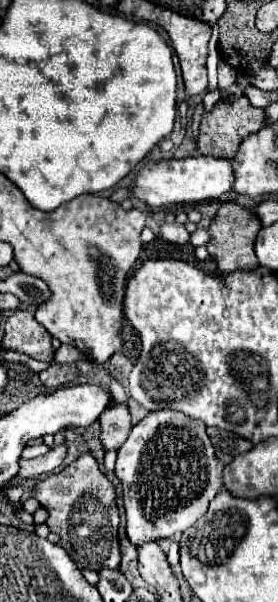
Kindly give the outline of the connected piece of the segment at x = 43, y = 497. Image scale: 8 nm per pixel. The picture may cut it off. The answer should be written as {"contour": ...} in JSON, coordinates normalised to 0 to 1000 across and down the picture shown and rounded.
{"contour":[[[299,752],[219,786],[176,789],[169,796],[140,799],[119,812],[119,826],[176,846],[176,879],[219,889],[212,905],[284,942],[349,952],[363,945],[428,945],[435,905],[414,819],[392,796],[356,782],[349,766],[327,752]]]}

